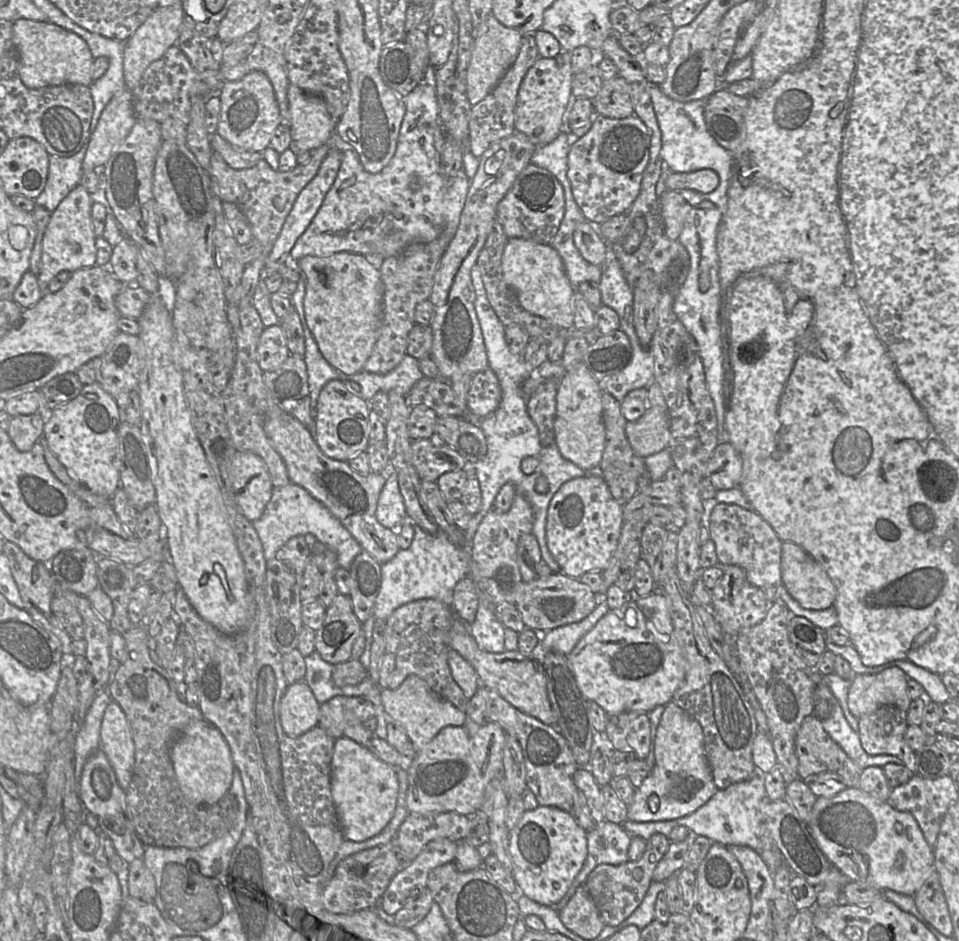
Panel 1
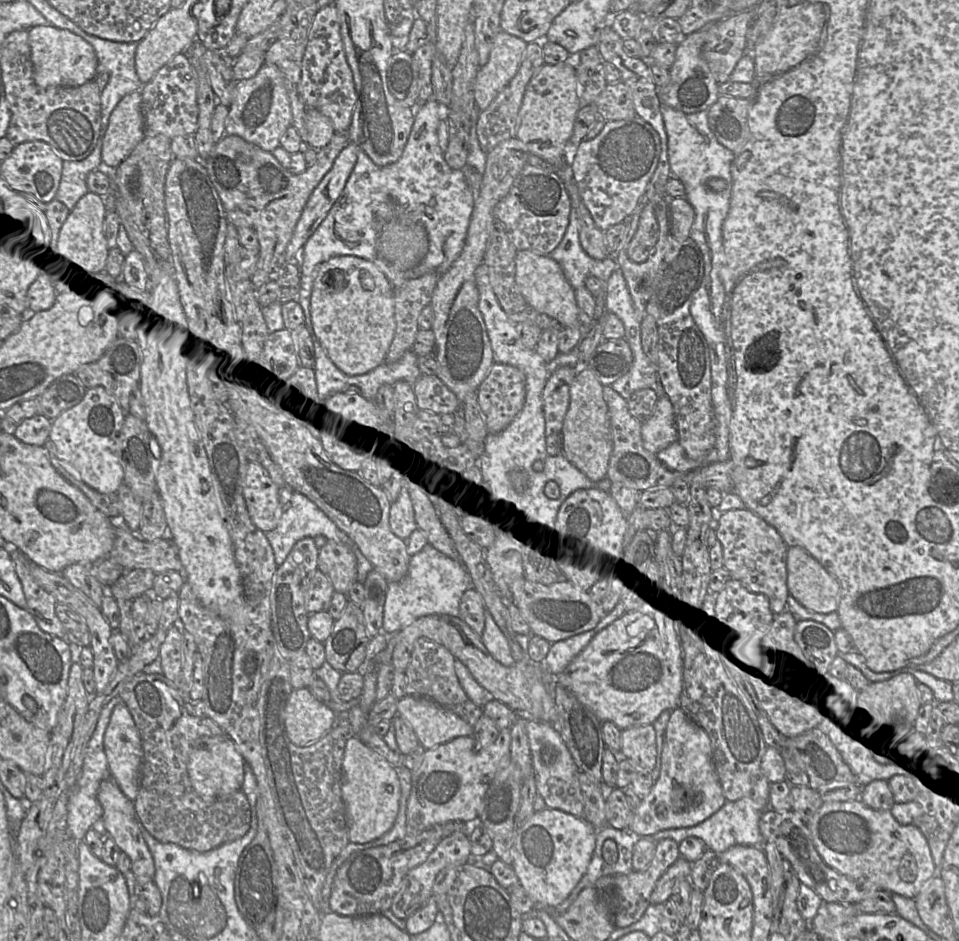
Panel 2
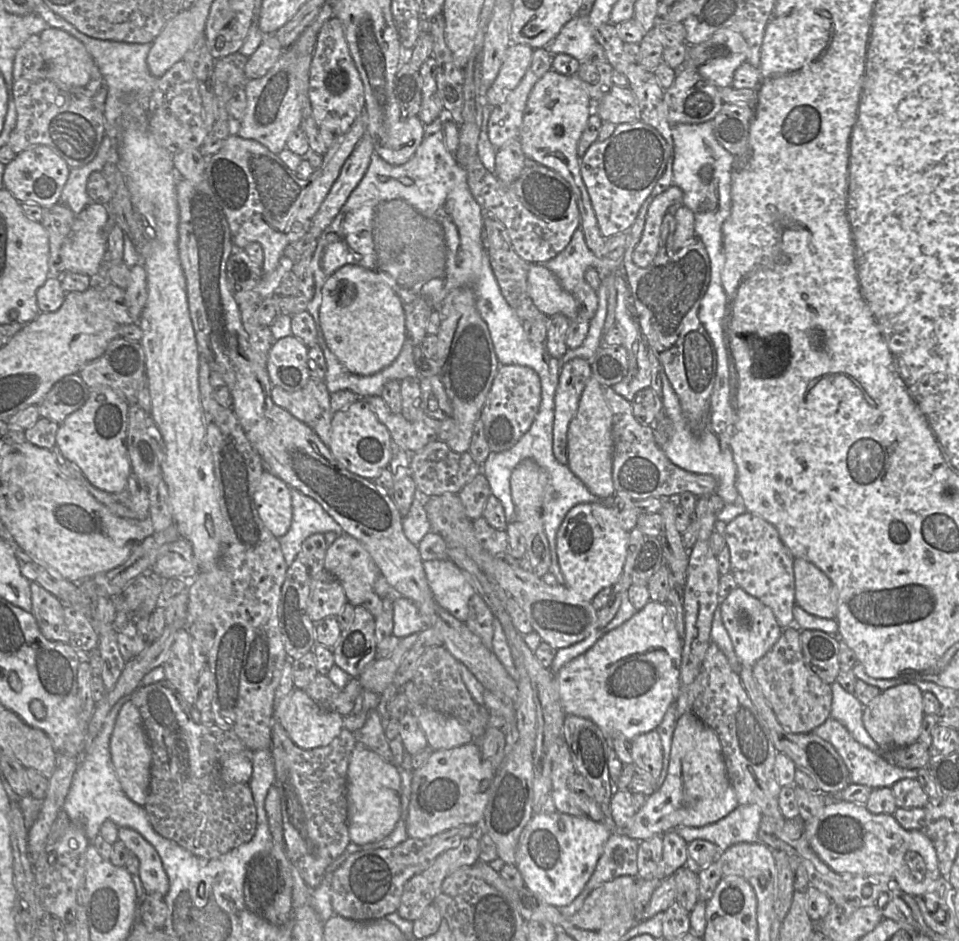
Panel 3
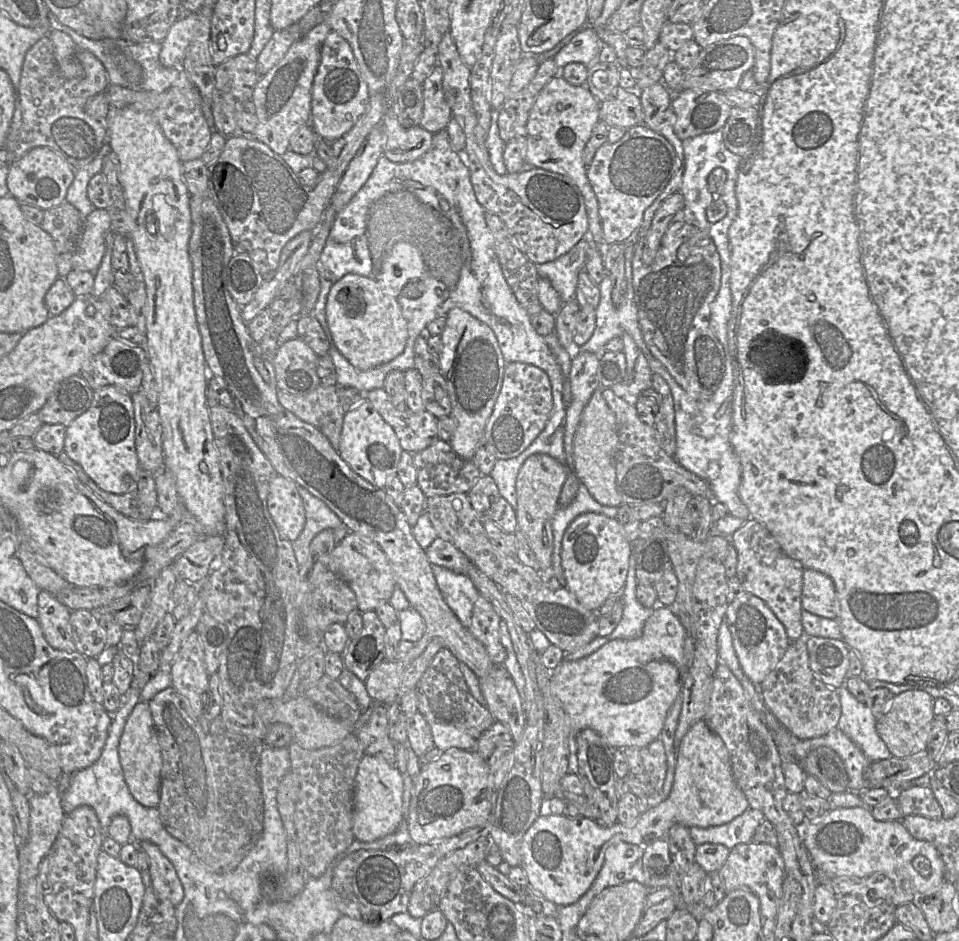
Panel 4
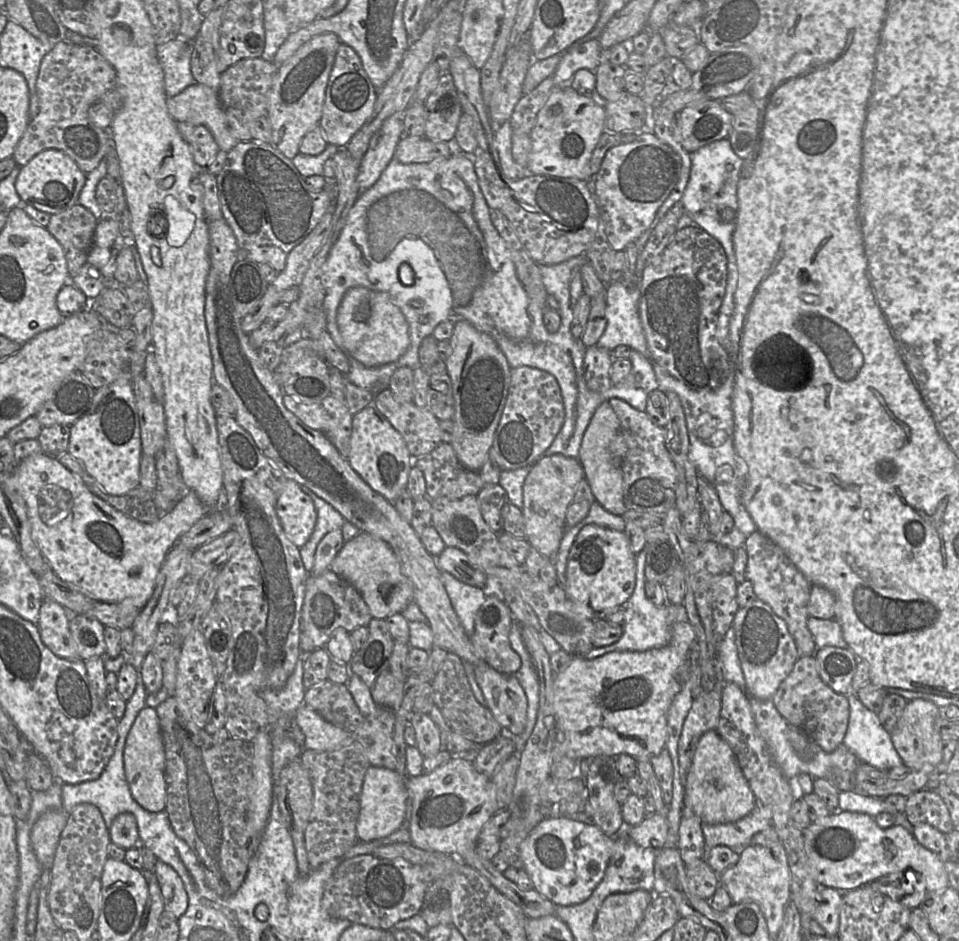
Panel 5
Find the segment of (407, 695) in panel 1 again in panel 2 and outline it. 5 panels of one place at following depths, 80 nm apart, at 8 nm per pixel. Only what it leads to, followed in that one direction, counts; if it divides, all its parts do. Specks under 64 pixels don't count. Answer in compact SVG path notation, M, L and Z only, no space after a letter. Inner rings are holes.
M415 696L398 699L398 716L410 723L420 745L435 748L461 736L473 736L474 730L459 715L435 702Z

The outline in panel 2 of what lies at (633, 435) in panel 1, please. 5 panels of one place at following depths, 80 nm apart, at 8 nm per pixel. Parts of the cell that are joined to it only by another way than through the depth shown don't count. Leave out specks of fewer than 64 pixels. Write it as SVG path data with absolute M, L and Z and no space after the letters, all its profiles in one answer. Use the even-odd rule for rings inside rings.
M666 395L658 396L653 414L641 425L641 435L646 450L654 454L677 441L674 411Z

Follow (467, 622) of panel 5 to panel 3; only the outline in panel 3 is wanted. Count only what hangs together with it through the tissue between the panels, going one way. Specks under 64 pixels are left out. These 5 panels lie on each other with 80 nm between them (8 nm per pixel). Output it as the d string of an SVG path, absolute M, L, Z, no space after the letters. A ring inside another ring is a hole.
M450 559L427 560L423 566L436 602L466 623L468 603L476 590L465 572Z

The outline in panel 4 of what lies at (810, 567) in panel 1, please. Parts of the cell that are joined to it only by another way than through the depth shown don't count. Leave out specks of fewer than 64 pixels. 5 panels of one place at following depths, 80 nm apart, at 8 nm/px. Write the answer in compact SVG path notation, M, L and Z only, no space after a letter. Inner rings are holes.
M810 568L803 570L802 607L812 614L838 619L839 603L833 581Z

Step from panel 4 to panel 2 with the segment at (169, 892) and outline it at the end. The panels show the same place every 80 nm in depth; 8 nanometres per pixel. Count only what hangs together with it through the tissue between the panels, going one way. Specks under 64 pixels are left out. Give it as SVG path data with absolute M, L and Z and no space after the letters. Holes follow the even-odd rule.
M109 777L100 783L97 799L103 808L101 820L104 823L106 833L113 839L117 846L131 860L131 871L139 882L154 880L155 865L151 852L142 838L134 804L120 790L116 781Z

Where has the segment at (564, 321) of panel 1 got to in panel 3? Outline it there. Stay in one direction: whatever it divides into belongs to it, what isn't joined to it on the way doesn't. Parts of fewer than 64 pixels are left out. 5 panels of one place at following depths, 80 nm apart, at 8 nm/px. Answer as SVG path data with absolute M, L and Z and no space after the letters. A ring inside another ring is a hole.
M530 264L527 291L536 307L548 317L577 317L578 307L573 294L565 291L556 276L543 264Z

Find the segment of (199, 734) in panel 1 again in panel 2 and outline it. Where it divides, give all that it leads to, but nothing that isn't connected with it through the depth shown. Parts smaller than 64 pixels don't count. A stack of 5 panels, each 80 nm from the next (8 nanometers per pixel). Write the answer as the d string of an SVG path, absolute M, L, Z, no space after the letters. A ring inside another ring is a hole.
M227 736L208 739L197 748L188 761L188 776L195 792L202 797L219 797L241 789L245 762L233 741Z

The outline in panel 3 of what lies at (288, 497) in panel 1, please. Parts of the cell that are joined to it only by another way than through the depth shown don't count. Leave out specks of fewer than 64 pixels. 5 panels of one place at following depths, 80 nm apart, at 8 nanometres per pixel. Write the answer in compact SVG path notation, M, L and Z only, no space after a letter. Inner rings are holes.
M291 489L292 521L287 533L278 538L286 563L295 560L302 543L315 533L346 534L340 525L313 498Z

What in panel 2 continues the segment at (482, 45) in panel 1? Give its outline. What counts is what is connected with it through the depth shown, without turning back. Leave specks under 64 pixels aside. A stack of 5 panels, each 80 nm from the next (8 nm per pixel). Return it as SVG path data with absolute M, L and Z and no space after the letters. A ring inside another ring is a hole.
M503 30L496 36L487 63L480 67L474 84L475 102L480 111L486 109L516 75L524 59L527 43Z

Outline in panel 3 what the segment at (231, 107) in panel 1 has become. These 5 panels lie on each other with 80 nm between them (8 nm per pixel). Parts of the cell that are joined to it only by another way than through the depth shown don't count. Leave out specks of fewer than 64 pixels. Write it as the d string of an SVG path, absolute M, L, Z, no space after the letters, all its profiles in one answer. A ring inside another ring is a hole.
M294 47L286 49L265 76L249 80L244 91L246 95L244 115L241 120L231 118L228 121L230 134L258 141L278 155L286 148L291 133L300 128L304 103L309 100L309 77L305 82L303 73L300 73Z

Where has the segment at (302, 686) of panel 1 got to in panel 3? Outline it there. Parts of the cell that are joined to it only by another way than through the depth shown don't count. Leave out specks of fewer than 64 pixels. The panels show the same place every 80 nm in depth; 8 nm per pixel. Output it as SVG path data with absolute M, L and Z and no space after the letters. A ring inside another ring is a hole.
M295 688L287 697L281 699L274 709L273 716L286 730L290 739L302 749L327 746L344 728L343 716L324 709L303 689Z

